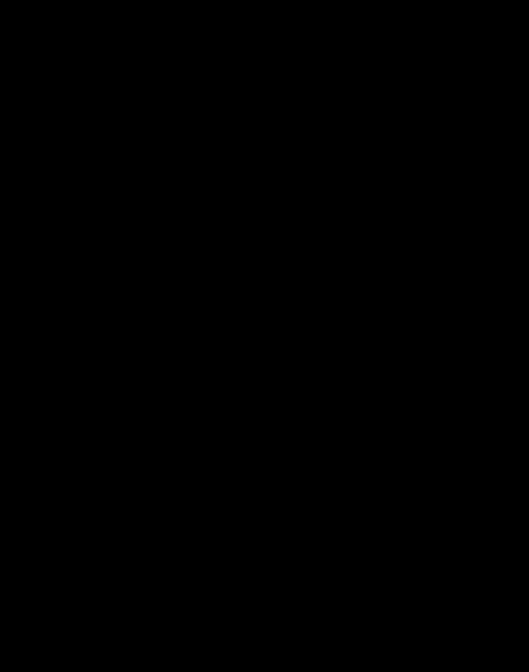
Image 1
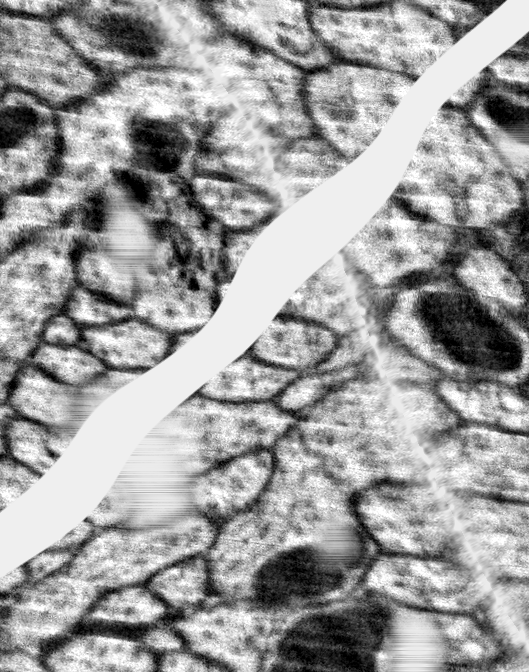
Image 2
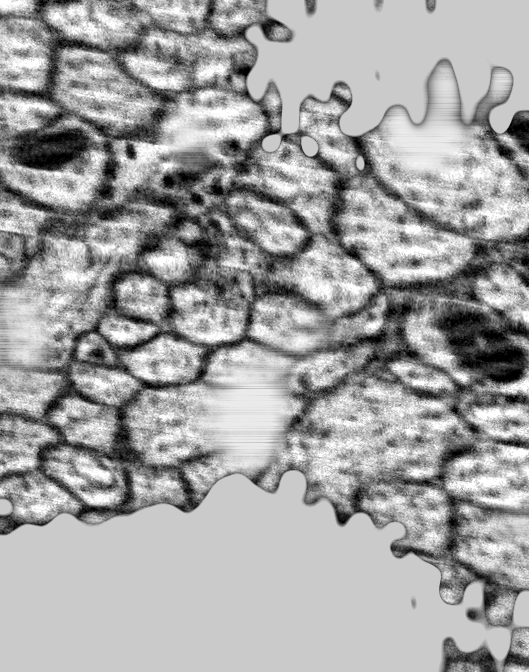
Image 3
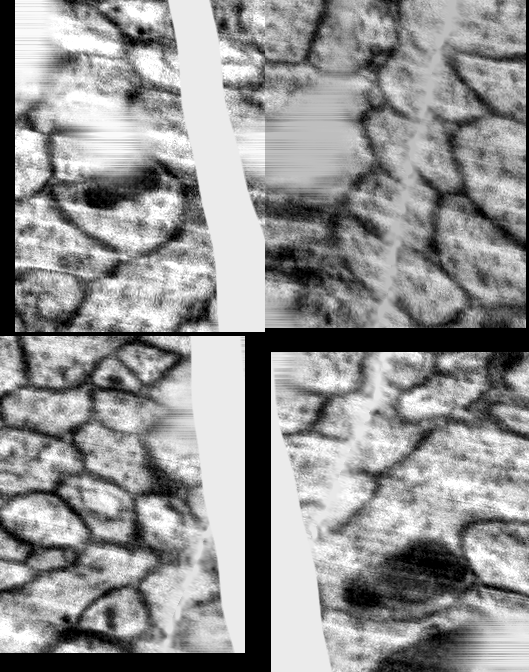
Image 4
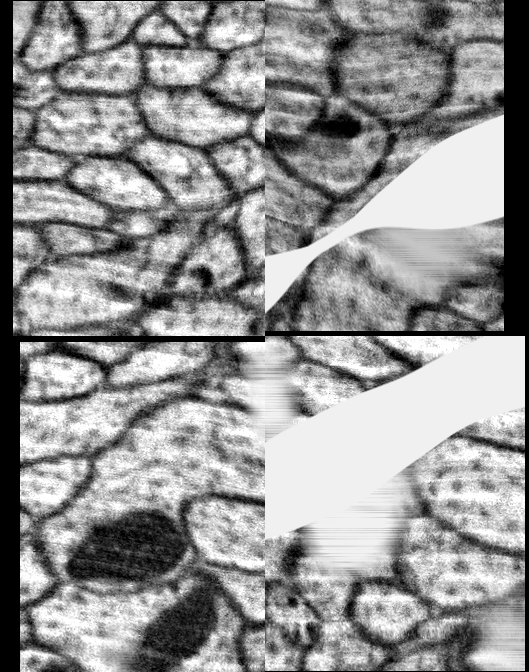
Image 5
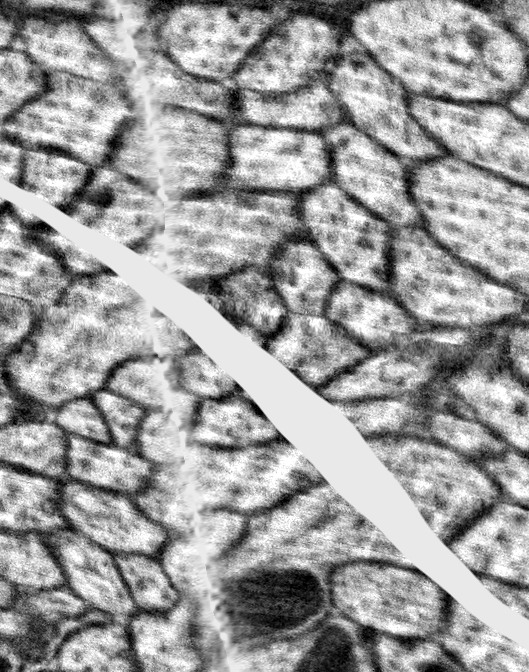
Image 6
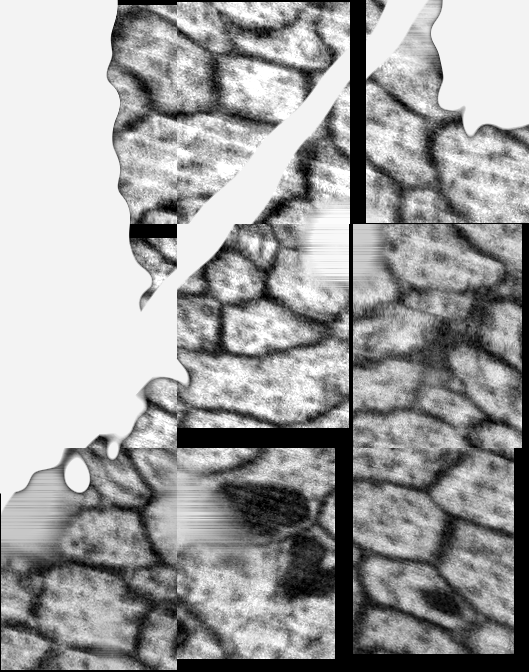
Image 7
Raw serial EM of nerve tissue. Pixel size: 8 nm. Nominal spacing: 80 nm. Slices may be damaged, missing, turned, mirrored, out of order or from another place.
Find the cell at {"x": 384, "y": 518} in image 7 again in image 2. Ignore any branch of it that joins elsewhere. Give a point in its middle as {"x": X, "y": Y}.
{"x": 409, "y": 520}

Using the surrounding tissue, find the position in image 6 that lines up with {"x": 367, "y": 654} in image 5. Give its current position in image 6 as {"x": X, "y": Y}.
{"x": 329, "y": 352}

